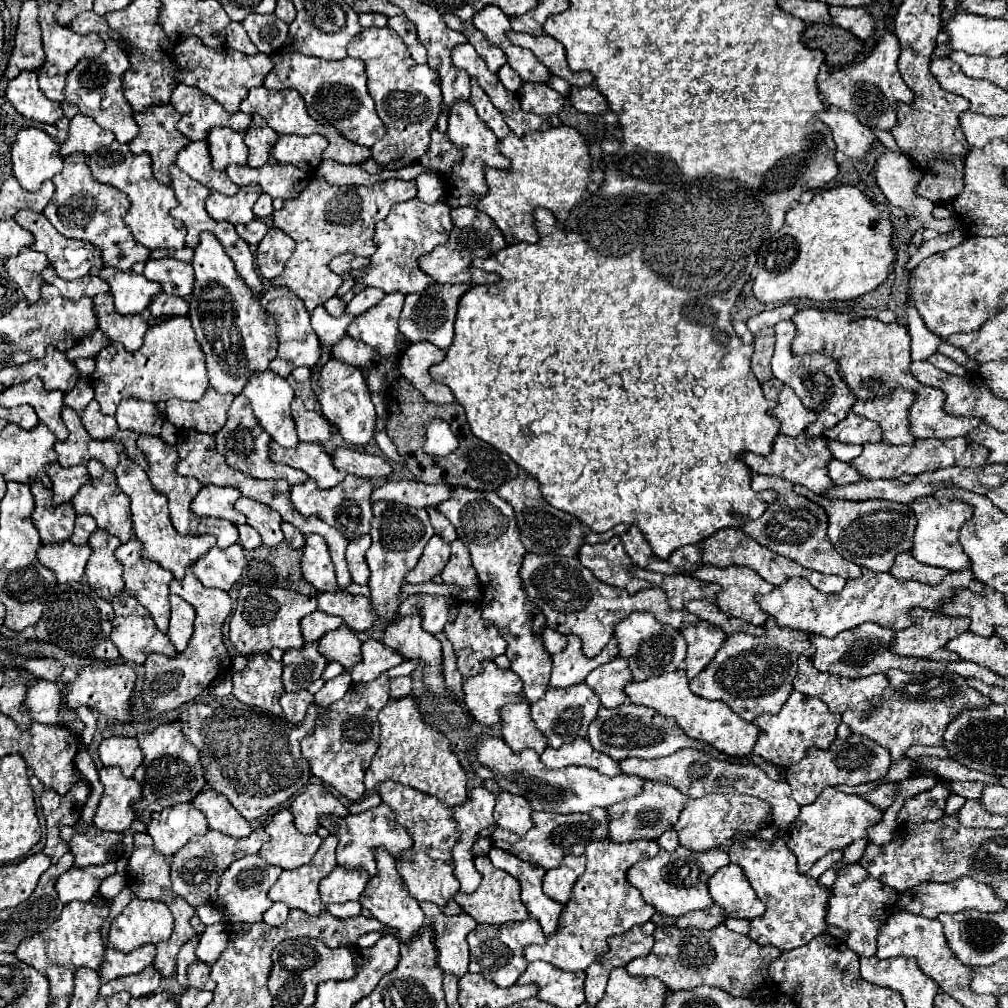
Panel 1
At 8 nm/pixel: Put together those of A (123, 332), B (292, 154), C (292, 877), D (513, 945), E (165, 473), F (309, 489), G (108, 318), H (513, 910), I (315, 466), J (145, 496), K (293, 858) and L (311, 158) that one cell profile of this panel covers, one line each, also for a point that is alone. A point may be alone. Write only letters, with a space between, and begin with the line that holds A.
A G
B L
C
D
E
F
H
I
J
K

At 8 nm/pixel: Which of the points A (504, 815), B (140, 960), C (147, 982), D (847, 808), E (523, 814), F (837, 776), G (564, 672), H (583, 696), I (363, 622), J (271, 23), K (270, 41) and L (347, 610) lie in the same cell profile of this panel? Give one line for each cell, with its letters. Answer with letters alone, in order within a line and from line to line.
A E
B
C
D
F
G
H
I L
J K

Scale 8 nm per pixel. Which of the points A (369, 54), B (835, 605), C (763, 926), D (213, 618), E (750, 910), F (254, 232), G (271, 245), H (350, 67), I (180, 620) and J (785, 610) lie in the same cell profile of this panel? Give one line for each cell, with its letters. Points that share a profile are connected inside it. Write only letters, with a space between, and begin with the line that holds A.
A
B J
C
D
E
F
G
H
I

